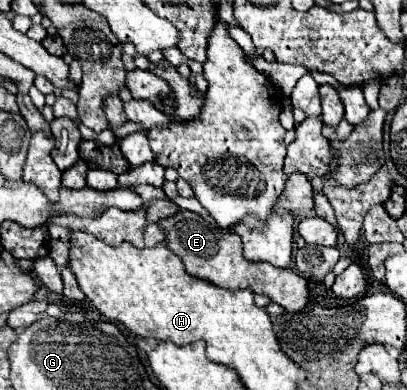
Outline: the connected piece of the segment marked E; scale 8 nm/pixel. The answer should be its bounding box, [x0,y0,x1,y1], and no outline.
[160,210,310,312]

